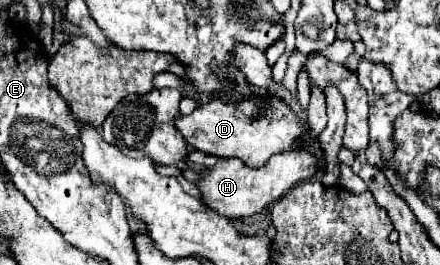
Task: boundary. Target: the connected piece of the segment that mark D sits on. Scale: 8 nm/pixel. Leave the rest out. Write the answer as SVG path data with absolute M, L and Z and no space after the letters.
M252 96L242 104L226 104L212 98L200 104L190 116L178 116L174 126L186 138L186 144L218 158L238 158L250 168L260 168L272 154L290 150L296 140L306 132L306 124L300 122L288 106L272 96Z

